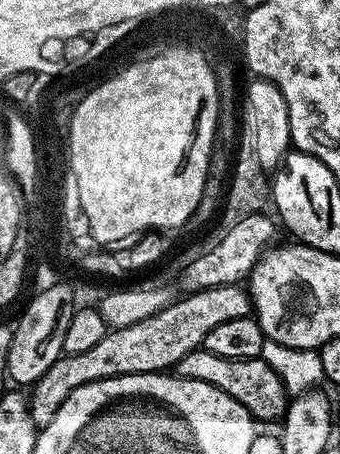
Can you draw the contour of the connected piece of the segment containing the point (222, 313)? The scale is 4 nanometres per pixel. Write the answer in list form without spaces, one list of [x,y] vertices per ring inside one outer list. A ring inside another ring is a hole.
[[[239,284],[197,289],[184,296],[188,297],[181,296],[150,318],[130,327],[105,332],[104,337],[98,339],[90,351],[82,351],[82,355],[61,355],[30,386],[28,410],[36,426],[48,425],[58,407],[62,407],[62,403],[66,403],[66,399],[78,391],[78,387],[127,373],[163,373],[171,370],[182,355],[190,355],[190,351],[201,348],[206,335],[210,335],[218,323],[226,323],[226,319],[242,319],[253,312],[248,290]]]

